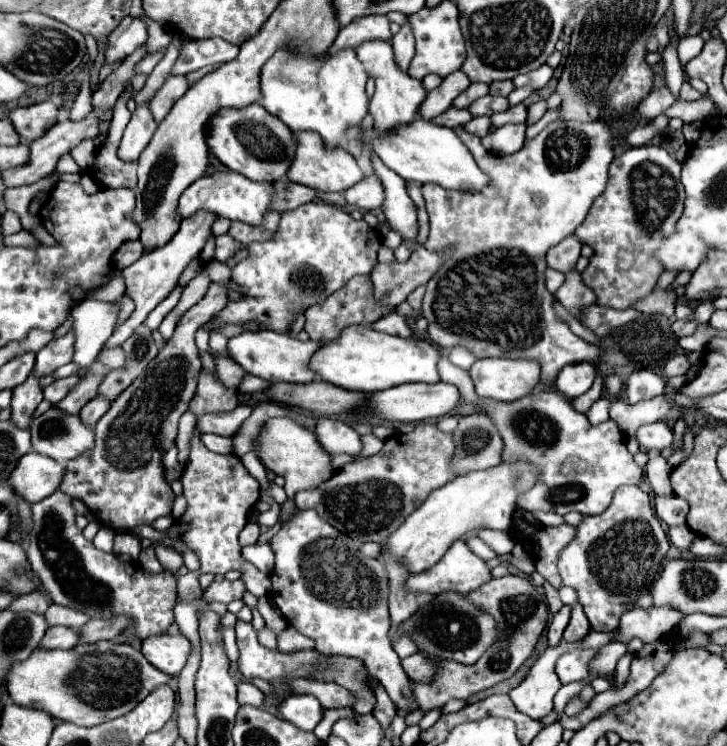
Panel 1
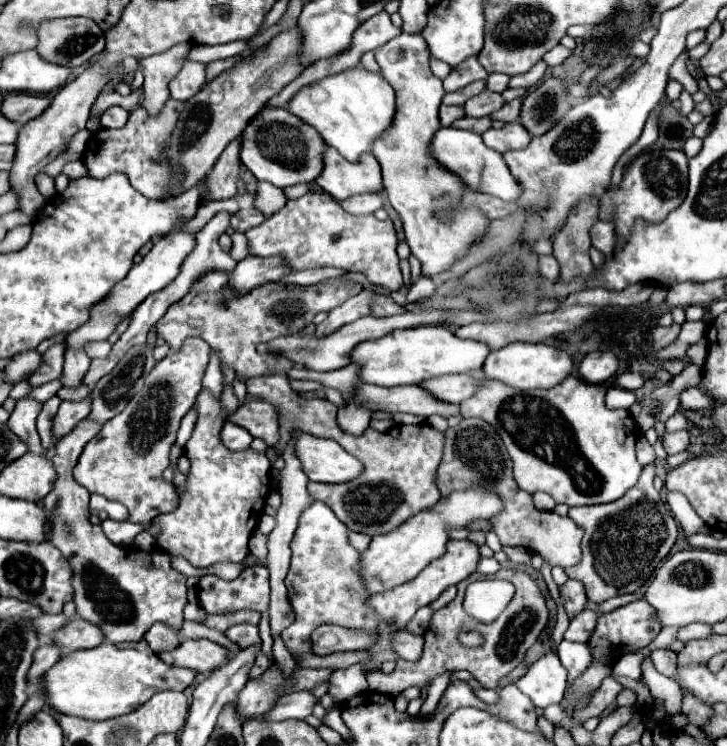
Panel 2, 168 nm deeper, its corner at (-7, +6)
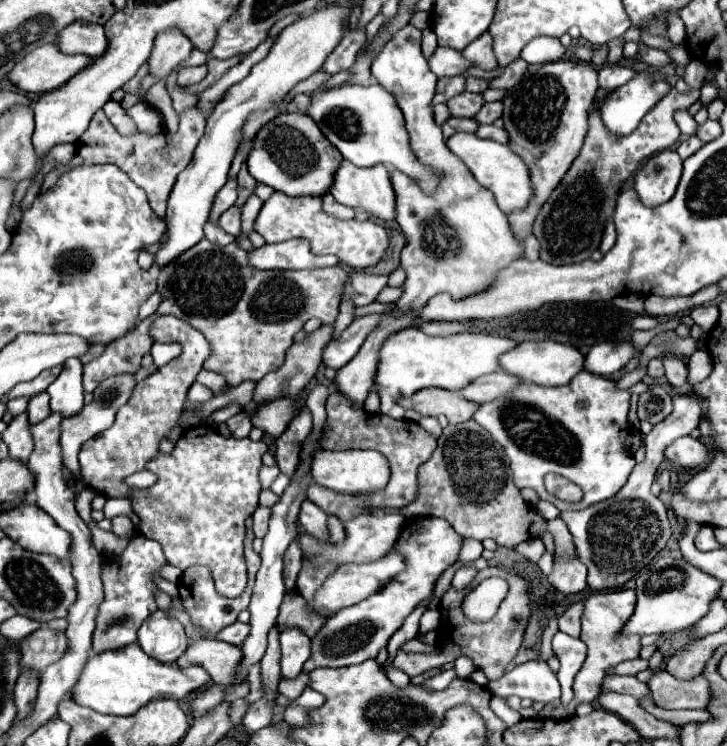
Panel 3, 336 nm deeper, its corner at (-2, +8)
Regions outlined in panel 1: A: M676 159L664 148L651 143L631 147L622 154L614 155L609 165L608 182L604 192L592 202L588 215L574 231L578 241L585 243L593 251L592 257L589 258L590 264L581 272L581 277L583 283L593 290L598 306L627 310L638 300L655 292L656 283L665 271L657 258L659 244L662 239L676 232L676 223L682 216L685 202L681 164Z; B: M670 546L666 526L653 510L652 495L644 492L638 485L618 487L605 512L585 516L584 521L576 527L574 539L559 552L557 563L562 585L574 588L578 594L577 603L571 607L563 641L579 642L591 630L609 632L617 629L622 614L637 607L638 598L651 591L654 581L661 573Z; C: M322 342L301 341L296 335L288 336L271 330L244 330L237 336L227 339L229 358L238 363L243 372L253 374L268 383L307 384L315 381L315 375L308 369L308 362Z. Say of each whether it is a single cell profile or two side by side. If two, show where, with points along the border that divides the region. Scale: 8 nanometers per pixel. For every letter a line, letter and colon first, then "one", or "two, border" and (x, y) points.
A: one
B: two, border (577, 603), (582, 607), (591, 629)
C: one

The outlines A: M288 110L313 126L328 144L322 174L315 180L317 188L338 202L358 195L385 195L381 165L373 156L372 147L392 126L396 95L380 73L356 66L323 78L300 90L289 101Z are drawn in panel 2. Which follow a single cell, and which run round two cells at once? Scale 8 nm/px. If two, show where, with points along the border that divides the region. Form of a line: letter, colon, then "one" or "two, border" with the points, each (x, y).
A: two, border (328, 147), (335, 148), (343, 157), (350, 161), (358, 161), (366, 152), (371, 153)

